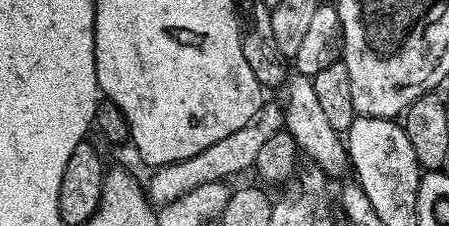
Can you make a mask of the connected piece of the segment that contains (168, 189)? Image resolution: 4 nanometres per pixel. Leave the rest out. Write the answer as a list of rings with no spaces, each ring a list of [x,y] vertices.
[[[265,102],[258,114],[242,126],[242,130],[234,130],[234,134],[229,134],[227,138],[222,138],[219,142],[214,142],[214,146],[206,146],[202,154],[194,154],[194,158],[179,160],[173,164],[163,164],[155,169],[146,180],[146,195],[153,205],[163,206],[182,198],[182,194],[190,194],[190,190],[198,190],[198,186],[209,184],[215,180],[227,181],[228,176],[236,176],[239,172],[244,172],[255,165],[258,158],[258,150],[265,142],[278,134],[284,128],[284,109],[279,103]]]

